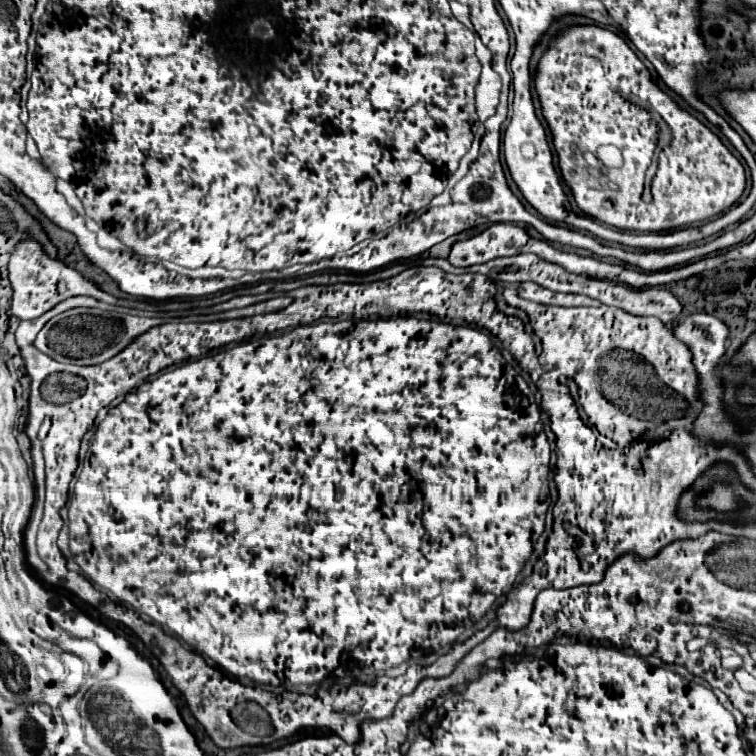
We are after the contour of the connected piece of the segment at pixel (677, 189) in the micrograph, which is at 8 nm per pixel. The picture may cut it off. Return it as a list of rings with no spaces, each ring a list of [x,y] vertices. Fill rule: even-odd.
[[[591,24],[591,26],[571,26],[571,28],[565,28],[563,34],[551,42],[549,50],[547,50],[545,56],[541,58],[541,62],[539,62],[539,66],[537,66],[537,74],[535,74],[535,88],[537,88],[539,100],[541,100],[543,116],[545,116],[547,124],[549,124],[549,128],[551,128],[551,132],[553,132],[553,144],[555,144],[555,150],[557,150],[557,154],[559,154],[559,168],[561,168],[561,174],[563,174],[565,182],[569,184],[569,188],[573,190],[573,196],[575,196],[577,206],[579,206],[587,216],[591,216],[591,218],[595,218],[595,220],[599,220],[599,222],[603,222],[603,224],[609,224],[609,226],[613,226],[613,228],[617,228],[617,230],[645,232],[645,234],[647,234],[647,232],[665,232],[665,230],[685,228],[685,226],[689,226],[691,222],[695,224],[695,222],[711,220],[711,218],[715,218],[717,214],[729,210],[729,208],[741,198],[741,194],[743,194],[743,190],[745,190],[745,170],[743,170],[743,166],[739,164],[739,160],[721,144],[721,140],[719,140],[709,128],[705,128],[697,118],[693,118],[693,116],[689,116],[685,110],[681,110],[681,108],[671,100],[671,96],[667,96],[665,92],[661,92],[661,90],[653,84],[653,80],[651,80],[649,70],[645,68],[645,64],[635,56],[635,52],[625,44],[625,40],[619,38],[617,34],[609,32],[607,28],[599,28],[599,26],[593,26],[593,24]],[[659,118],[661,118],[663,124],[671,130],[671,142],[669,142],[667,146],[661,146],[661,148],[659,148],[657,172],[655,172],[655,176],[653,176],[653,180],[651,180],[651,186],[649,186],[649,190],[651,190],[651,200],[647,202],[647,200],[643,200],[643,190],[645,190],[645,184],[643,184],[643,182],[645,182],[645,170],[649,168],[651,158],[653,158],[653,152],[655,152],[657,146],[659,146],[659,134],[661,134]],[[607,144],[617,146],[617,148],[621,150],[621,154],[623,154],[623,166],[621,166],[621,168],[605,168],[603,162],[597,158],[599,146],[607,146]]]

